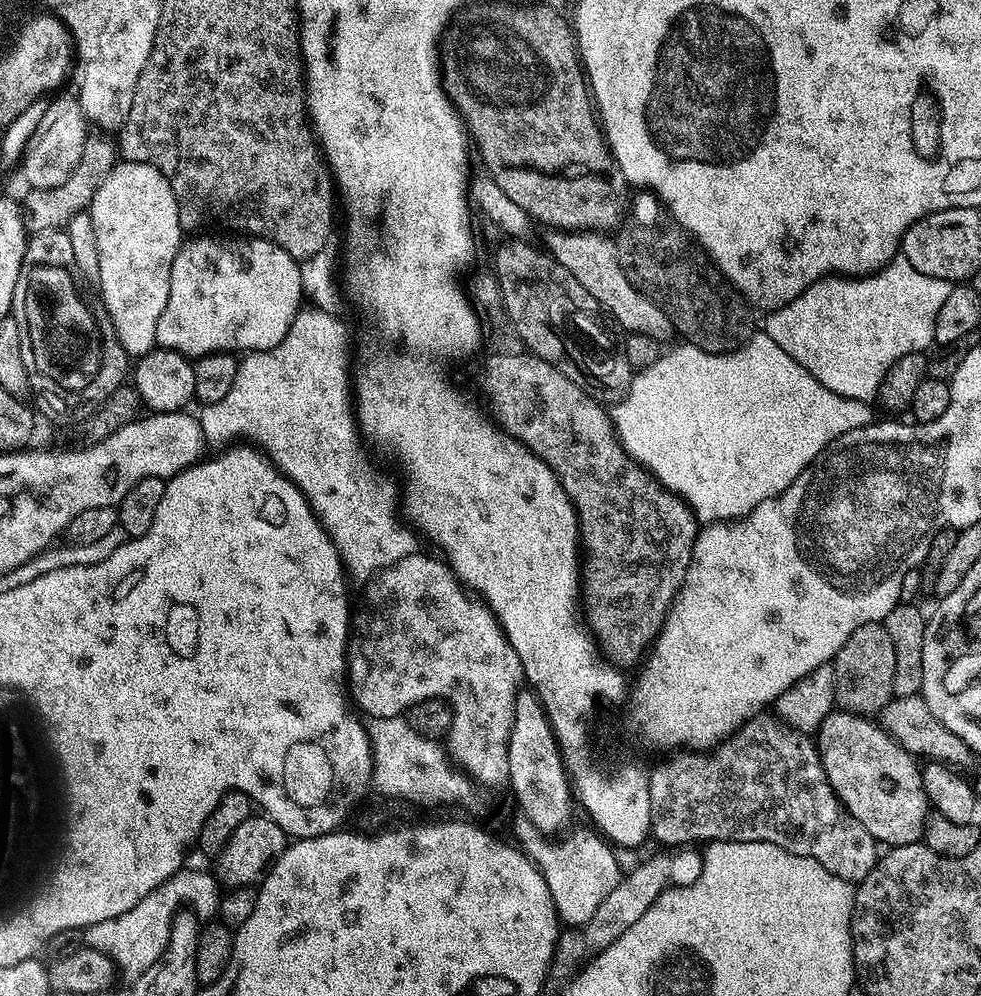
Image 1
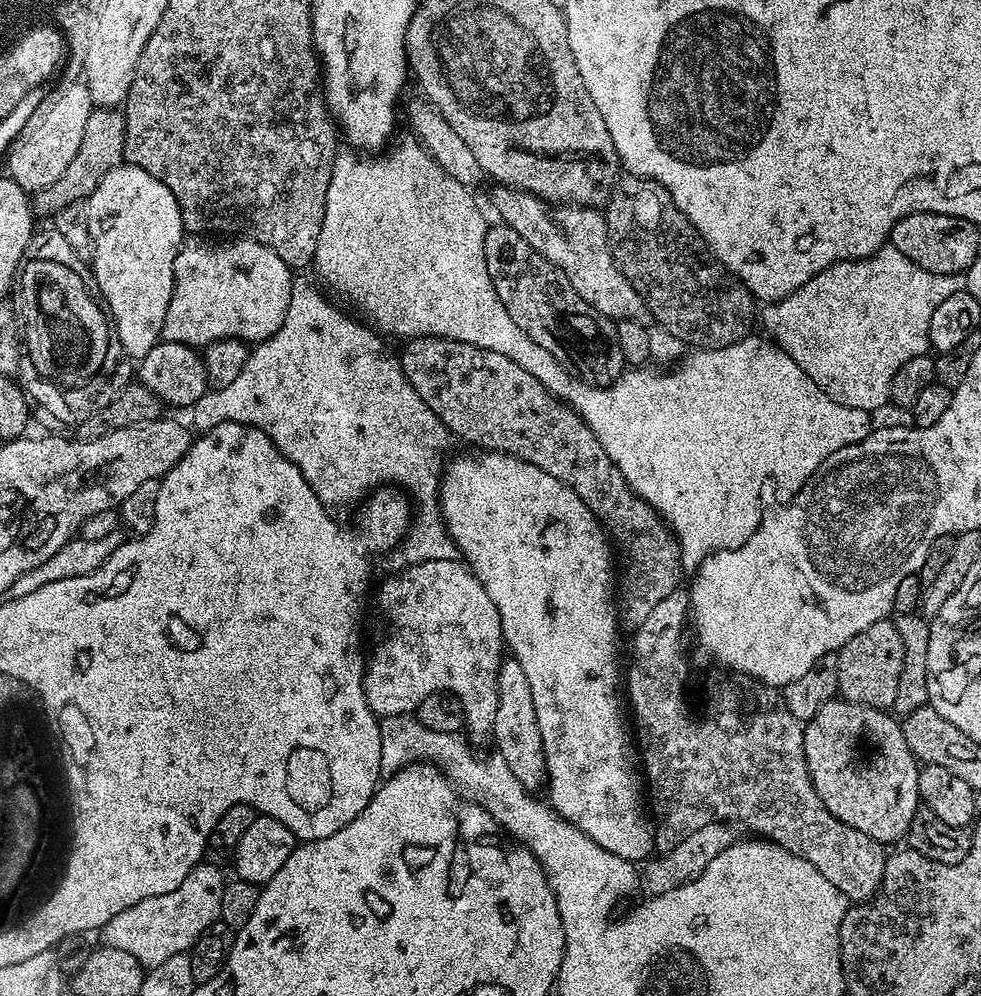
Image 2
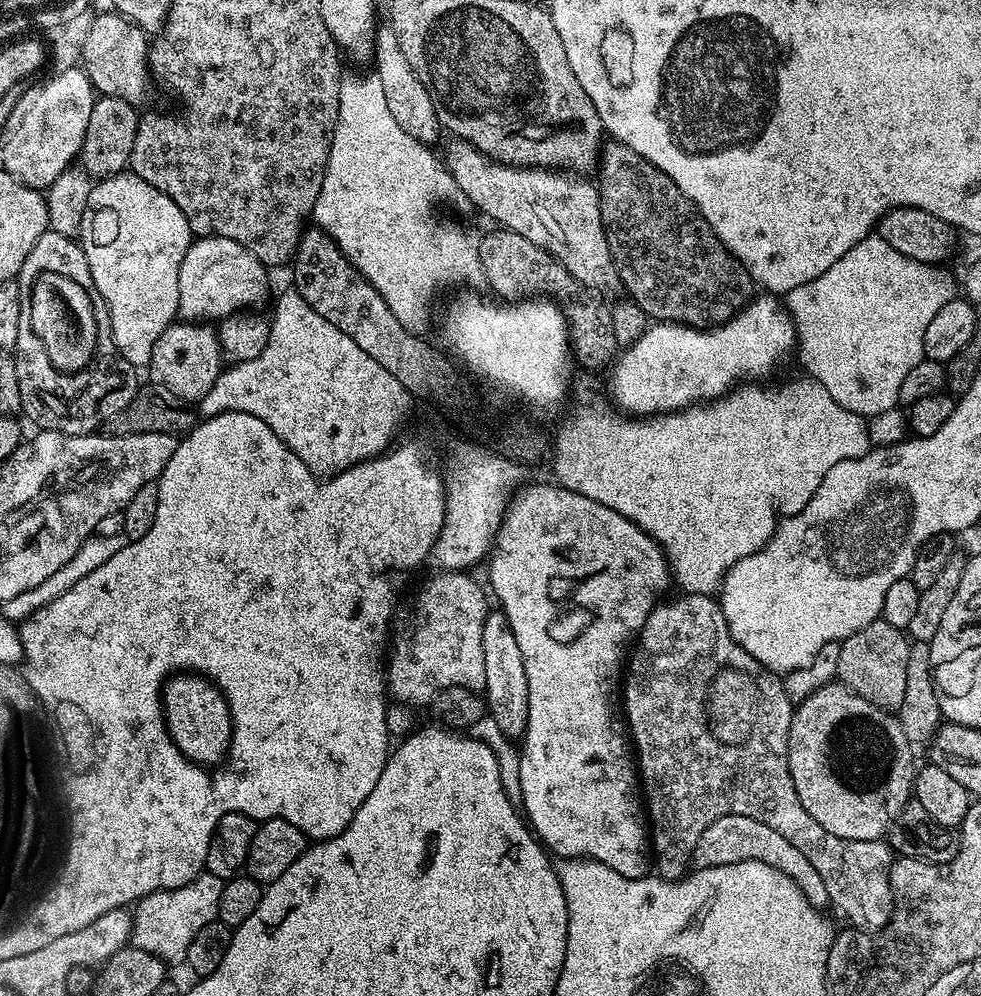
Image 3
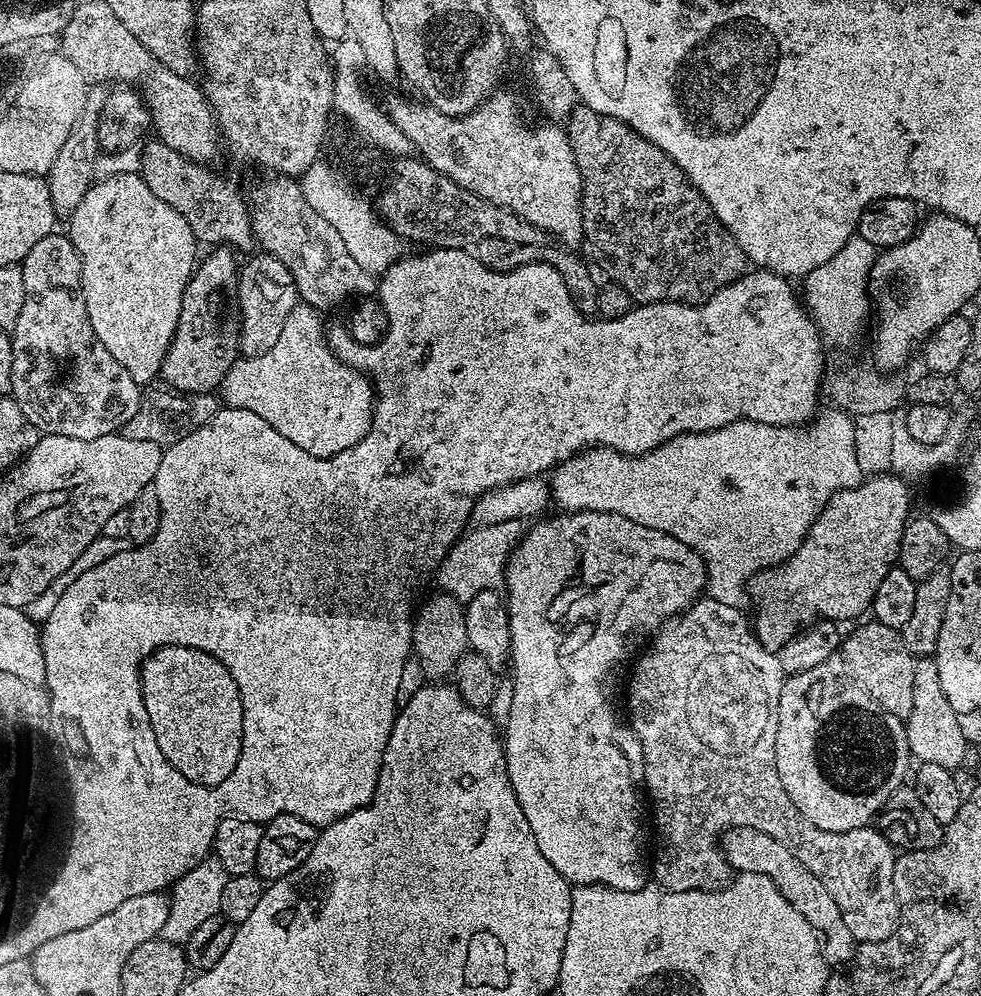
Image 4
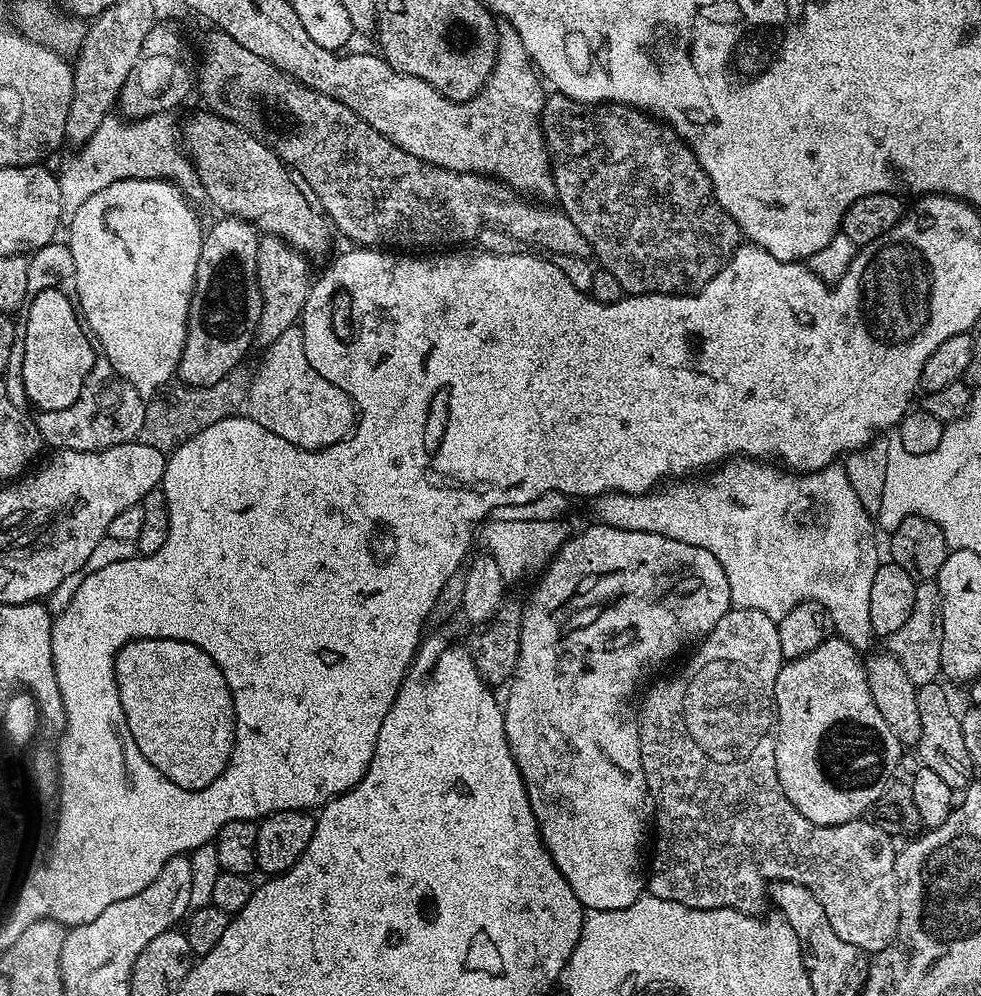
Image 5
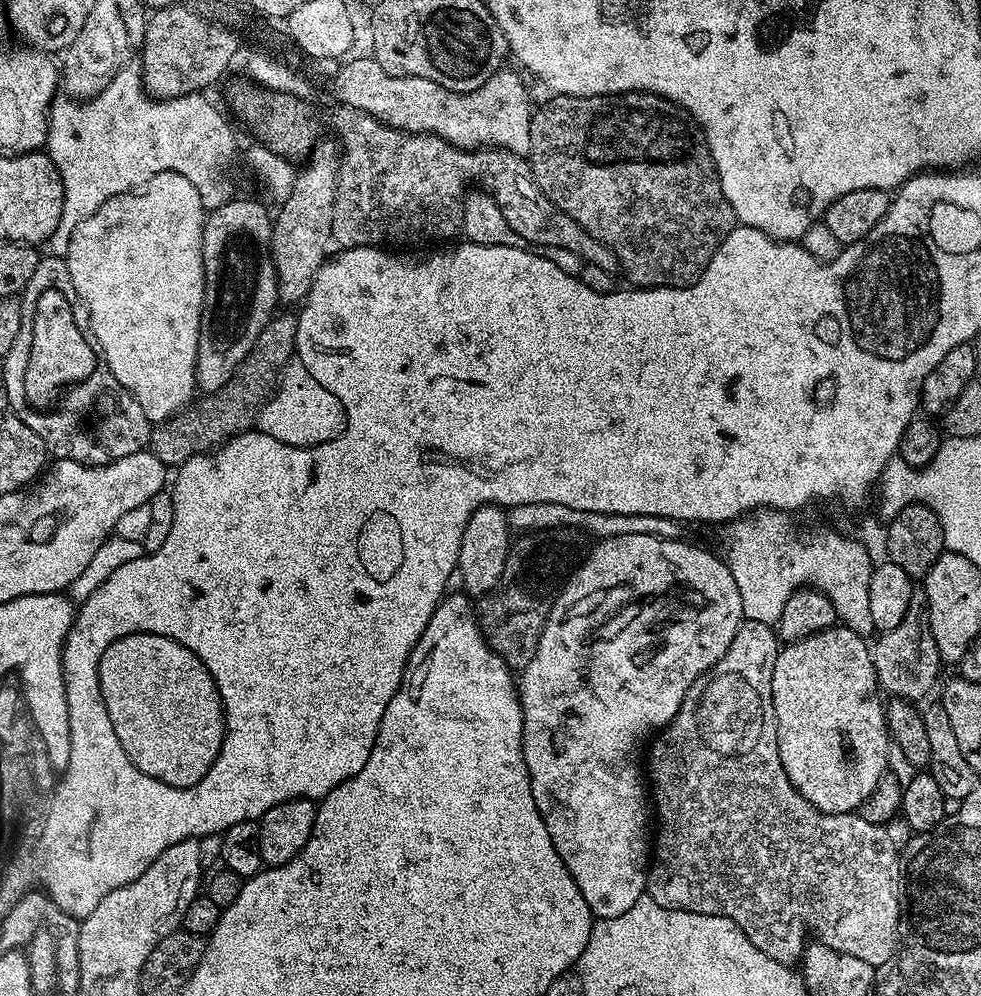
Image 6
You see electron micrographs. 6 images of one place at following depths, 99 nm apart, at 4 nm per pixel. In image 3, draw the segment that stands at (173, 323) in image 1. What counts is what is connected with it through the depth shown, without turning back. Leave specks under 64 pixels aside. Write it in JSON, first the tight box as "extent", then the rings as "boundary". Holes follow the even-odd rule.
{"extent":[178,236,269,322],"boundary":[[[201,236],[193,239],[182,258],[178,274],[178,316],[184,322],[219,322],[241,310],[252,310],[268,296],[269,269],[246,246],[238,246],[230,238]]]}

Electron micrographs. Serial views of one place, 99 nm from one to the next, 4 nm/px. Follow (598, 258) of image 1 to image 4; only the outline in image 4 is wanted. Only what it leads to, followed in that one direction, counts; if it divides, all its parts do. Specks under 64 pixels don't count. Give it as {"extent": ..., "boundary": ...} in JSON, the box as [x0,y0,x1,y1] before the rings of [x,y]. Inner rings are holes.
{"extent":[386,90,583,246],"boundary":[[[497,90],[465,116],[447,116],[416,98],[392,100],[386,104],[386,111],[392,117],[394,126],[410,140],[419,159],[438,174],[450,178],[459,188],[478,194],[478,198],[486,202],[502,206],[545,234],[553,232],[561,240],[557,240],[561,245],[576,246],[572,244],[579,245],[583,241],[582,174],[568,141],[568,133],[563,127],[554,128],[550,124],[540,124],[537,128],[524,124],[524,116],[520,113],[520,104],[514,93]]]}

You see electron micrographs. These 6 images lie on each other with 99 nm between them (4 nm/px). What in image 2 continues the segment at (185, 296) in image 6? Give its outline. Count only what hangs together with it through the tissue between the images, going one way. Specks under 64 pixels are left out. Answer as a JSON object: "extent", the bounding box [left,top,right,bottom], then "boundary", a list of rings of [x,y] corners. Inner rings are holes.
{"extent":[86,162,186,362],"boundary":[[[127,162],[120,164],[114,170],[110,170],[110,174],[106,174],[106,178],[102,178],[102,182],[98,182],[98,186],[92,191],[92,195],[88,197],[86,203],[90,214],[90,238],[92,239],[90,267],[92,267],[93,274],[96,275],[96,284],[100,287],[101,293],[99,292],[99,295],[102,300],[102,295],[104,295],[105,301],[103,300],[103,303],[110,313],[111,320],[117,323],[117,334],[121,340],[122,350],[133,361],[139,362],[143,356],[150,354],[150,350],[155,344],[161,343],[162,340],[160,331],[162,330],[162,322],[166,318],[166,306],[170,306],[170,294],[174,286],[174,258],[186,236],[182,214],[178,210],[178,202],[174,198],[174,194],[170,194],[170,190],[166,190],[166,186],[162,186],[162,182],[158,182],[158,178],[154,178],[154,174],[146,174],[146,170]]]}

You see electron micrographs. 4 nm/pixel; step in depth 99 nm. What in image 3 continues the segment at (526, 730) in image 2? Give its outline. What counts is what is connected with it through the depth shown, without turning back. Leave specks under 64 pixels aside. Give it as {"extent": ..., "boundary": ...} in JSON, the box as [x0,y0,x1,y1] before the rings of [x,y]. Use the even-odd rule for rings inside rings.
{"extent":[482,610,528,738],"boundary":[[[503,610],[489,611],[486,622],[482,626],[482,658],[486,662],[486,686],[483,697],[486,701],[486,712],[502,726],[509,738],[523,737],[528,725],[528,683],[526,682],[526,666],[522,666],[522,650],[518,650],[518,641],[514,638],[514,630],[510,630],[510,622]]]}

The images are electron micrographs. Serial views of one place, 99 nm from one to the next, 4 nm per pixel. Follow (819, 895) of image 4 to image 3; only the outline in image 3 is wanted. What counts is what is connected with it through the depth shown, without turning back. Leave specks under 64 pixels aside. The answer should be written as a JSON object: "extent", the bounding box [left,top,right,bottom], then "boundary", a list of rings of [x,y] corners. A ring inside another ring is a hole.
{"extent":[692,814,830,910],"boundary":[[[726,814],[726,818],[718,818],[702,830],[702,838],[692,851],[692,864],[696,868],[713,868],[714,866],[730,866],[734,862],[766,862],[766,866],[774,866],[782,870],[791,880],[799,886],[802,894],[813,906],[821,910],[829,907],[830,901],[826,882],[822,882],[822,874],[810,866],[810,858],[798,850],[798,846],[793,846],[789,840],[782,838],[778,830],[766,826],[766,822],[758,822],[758,818],[746,818],[746,814]]]}

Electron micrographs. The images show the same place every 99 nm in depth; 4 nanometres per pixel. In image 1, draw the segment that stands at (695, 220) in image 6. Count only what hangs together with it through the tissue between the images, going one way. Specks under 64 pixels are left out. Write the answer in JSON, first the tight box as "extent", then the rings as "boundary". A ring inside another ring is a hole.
{"extent":[614,190,754,354],"boundary":[[[640,190],[631,197],[626,219],[619,225],[614,239],[618,262],[626,278],[640,293],[650,298],[650,302],[654,302],[654,306],[658,306],[662,314],[666,314],[666,318],[670,318],[677,337],[684,336],[680,338],[695,348],[723,354],[738,351],[753,336],[754,312],[748,301],[729,284],[727,278],[716,269],[707,252],[692,239],[689,232],[673,218],[671,212],[651,192]]]}

